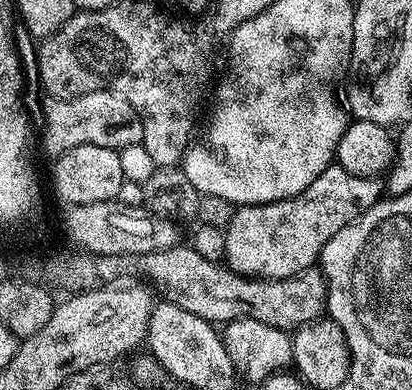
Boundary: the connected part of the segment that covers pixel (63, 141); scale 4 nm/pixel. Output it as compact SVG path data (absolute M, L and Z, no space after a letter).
M113 88L75 98L46 96L43 99L42 114L46 117L46 127L42 130L42 146L51 154L51 159L56 160L72 148L80 148L80 144L96 144L116 151L128 145L142 144L142 121L136 108L132 108L126 97Z

